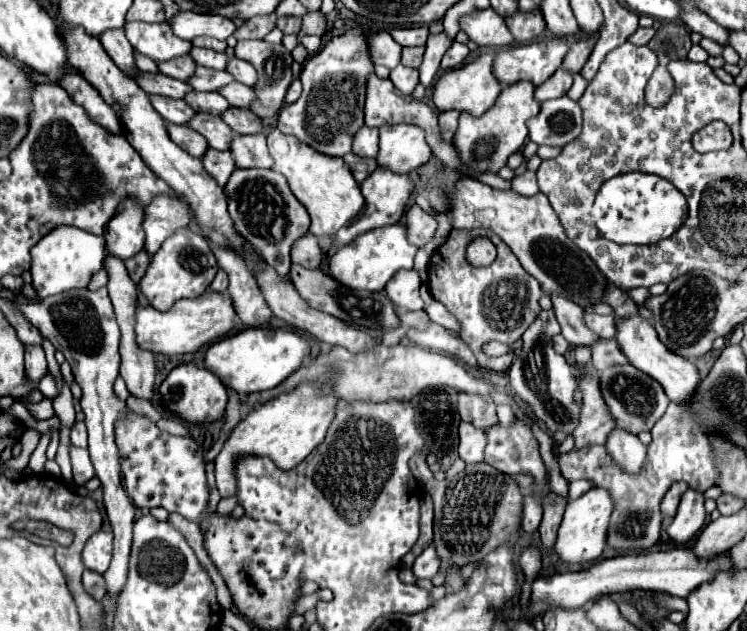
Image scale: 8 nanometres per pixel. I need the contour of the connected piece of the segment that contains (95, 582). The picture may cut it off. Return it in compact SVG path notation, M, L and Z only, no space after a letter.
M85 571L85 573L83 573L83 587L85 587L85 591L87 591L95 601L103 601L103 597L105 597L105 593L107 593L103 575L93 573L93 571Z

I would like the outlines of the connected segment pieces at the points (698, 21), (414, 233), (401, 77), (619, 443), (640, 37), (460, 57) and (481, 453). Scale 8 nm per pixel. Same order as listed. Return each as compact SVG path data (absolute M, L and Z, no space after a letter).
M679 1L679 3L681 3L681 7L683 7L683 11L685 11L681 19L685 19L683 23L685 23L691 31L697 31L697 33L701 33L703 37L709 37L709 39L717 41L717 43L723 45L723 47L729 45L729 31L727 31L725 27L713 23L713 19L709 19L705 13L697 11L697 9L693 7L693 3L685 3L685 1Z
M419 205L409 207L407 211L407 237L413 245L423 247L427 245L437 231L437 221L427 215Z
M397 65L395 69L391 69L389 79L393 81L393 85L403 93L403 95L411 95L415 85L419 83L419 71L413 67L405 67L405 65Z
M613 429L613 433L607 439L607 453L613 457L613 461L625 473L637 475L639 469L643 467L643 461L645 461L645 455L647 455L647 447L639 441L637 435Z
M639 27L639 29L629 37L629 41L631 41L633 45L647 45L647 43L653 39L653 35L655 35L655 29L653 29L653 27L649 27L649 29Z
M455 41L455 43L449 47L449 51L445 53L445 57L443 57L443 61L441 61L441 69L443 69L443 71L455 69L457 65L461 65L461 63L465 61L467 55L469 55L469 47Z
M463 421L459 425L459 457L467 465L485 461L485 433Z

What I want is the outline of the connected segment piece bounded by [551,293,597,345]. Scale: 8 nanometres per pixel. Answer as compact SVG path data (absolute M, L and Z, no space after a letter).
M557 293L551 295L551 301L553 301L553 311L557 315L557 321L561 323L561 333L571 345L585 345L585 343L589 345L597 341L597 335L585 327L583 309L577 303L573 303L571 299L563 299Z

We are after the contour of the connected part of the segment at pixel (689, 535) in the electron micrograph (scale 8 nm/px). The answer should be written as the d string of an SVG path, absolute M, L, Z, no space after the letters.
M691 487L683 493L675 521L669 525L667 533L675 543L687 543L691 541L699 529L705 525L705 507L703 507L703 493L701 491L693 491Z

